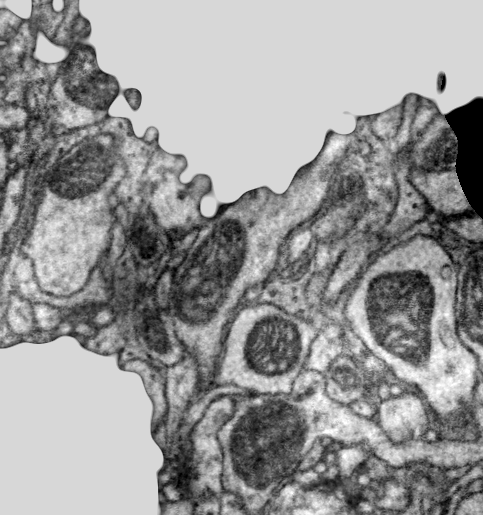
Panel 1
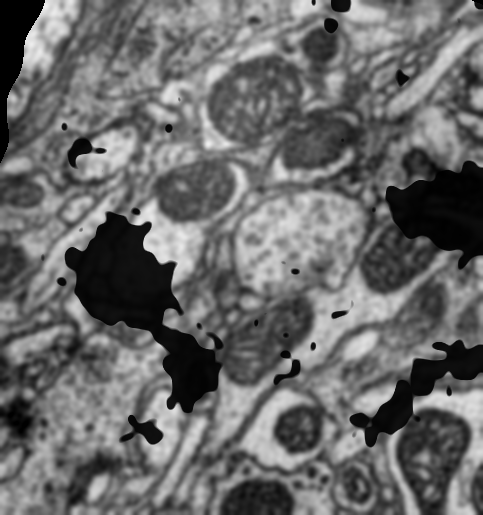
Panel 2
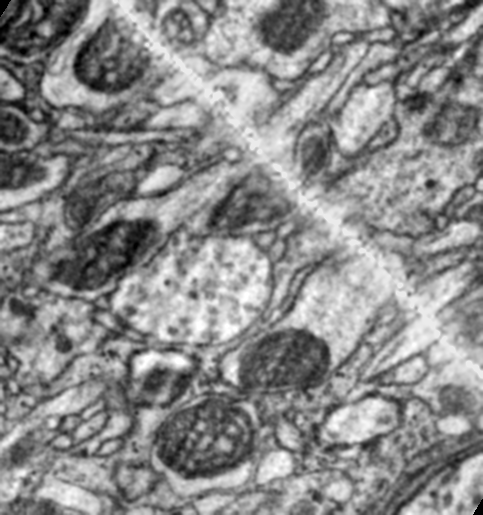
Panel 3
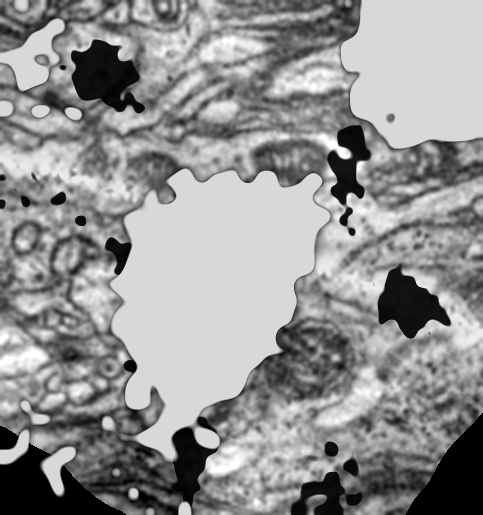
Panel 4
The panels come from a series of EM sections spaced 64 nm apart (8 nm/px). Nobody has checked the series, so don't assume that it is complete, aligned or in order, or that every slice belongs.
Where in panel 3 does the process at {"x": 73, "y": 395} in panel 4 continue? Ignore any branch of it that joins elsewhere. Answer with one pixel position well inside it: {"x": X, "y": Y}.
{"x": 409, "y": 371}

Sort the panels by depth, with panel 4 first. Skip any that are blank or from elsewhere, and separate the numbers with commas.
4, 3, 2, 1

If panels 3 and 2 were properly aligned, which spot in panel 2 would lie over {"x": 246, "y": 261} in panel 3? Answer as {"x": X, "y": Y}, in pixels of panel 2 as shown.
{"x": 257, "y": 282}

